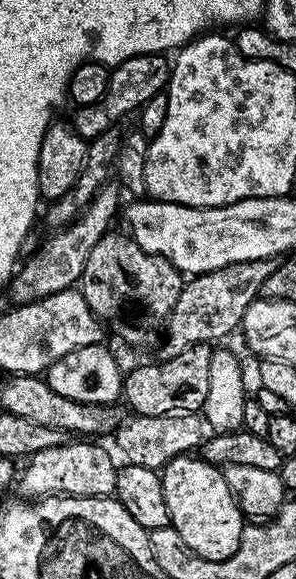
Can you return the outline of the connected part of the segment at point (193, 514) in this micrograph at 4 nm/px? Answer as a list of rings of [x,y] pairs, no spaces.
[[[186,454],[169,460],[166,467],[162,468],[161,478],[165,493],[165,505],[169,509],[171,518],[170,526],[175,528],[183,544],[193,553],[197,553],[209,561],[225,561],[229,557],[233,557],[233,553],[237,553],[243,540],[245,516],[239,506],[235,504],[235,498],[229,485],[225,485],[222,470],[216,464],[206,463],[201,457],[192,457],[190,454]]]

